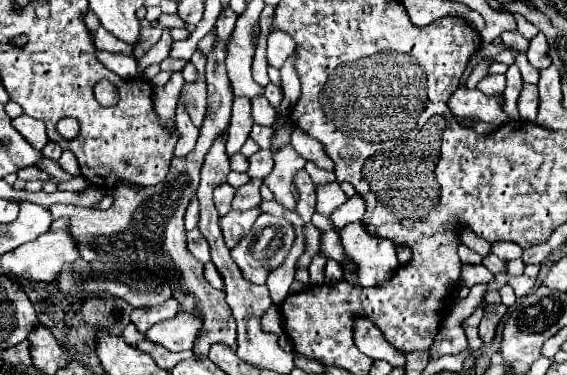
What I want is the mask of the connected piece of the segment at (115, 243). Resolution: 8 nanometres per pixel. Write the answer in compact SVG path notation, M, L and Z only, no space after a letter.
M214 40L214 46L206 58L206 82L208 82L208 112L200 126L200 138L192 156L188 160L180 160L174 156L170 162L170 176L164 184L156 184L152 188L142 188L140 192L130 192L128 186L120 184L116 188L114 204L108 210L82 208L82 206L66 206L52 204L50 212L54 220L68 218L66 230L76 240L78 252L86 262L102 260L102 262L122 262L134 268L146 268L152 274L166 278L172 288L172 296L182 306L182 312L202 314L202 328L198 338L194 340L194 356L206 358L212 344L226 344L236 350L236 320L232 316L230 306L226 304L224 290L214 290L204 278L202 262L198 262L186 248L186 230L184 230L184 212L196 194L196 184L200 182L200 164L212 140L228 126L228 116L232 108L232 86L226 74L226 46L228 40Z

